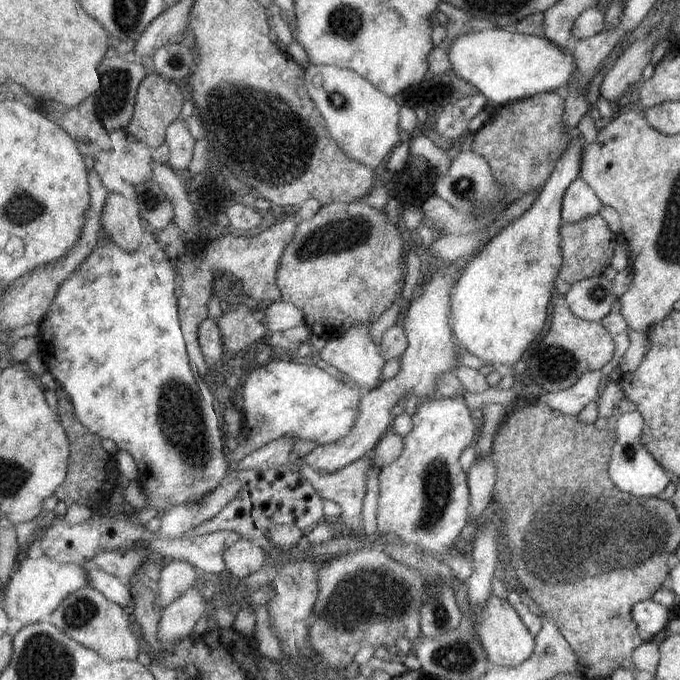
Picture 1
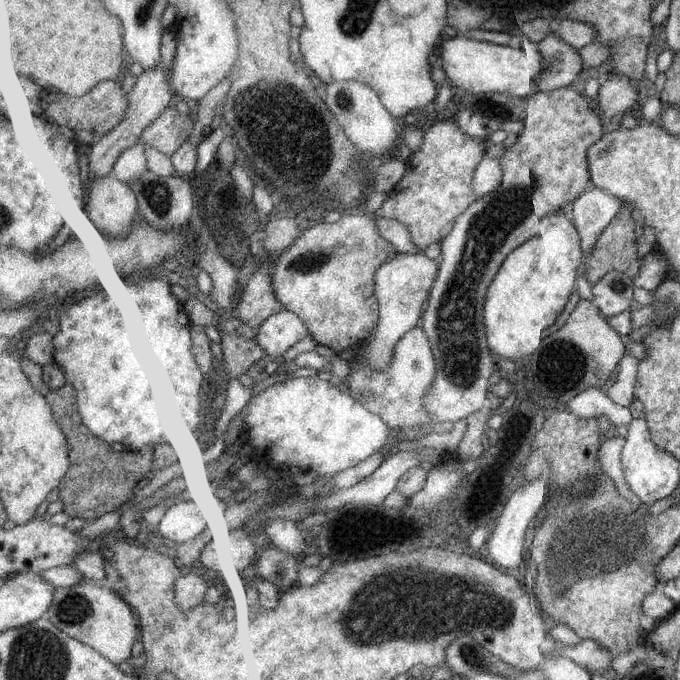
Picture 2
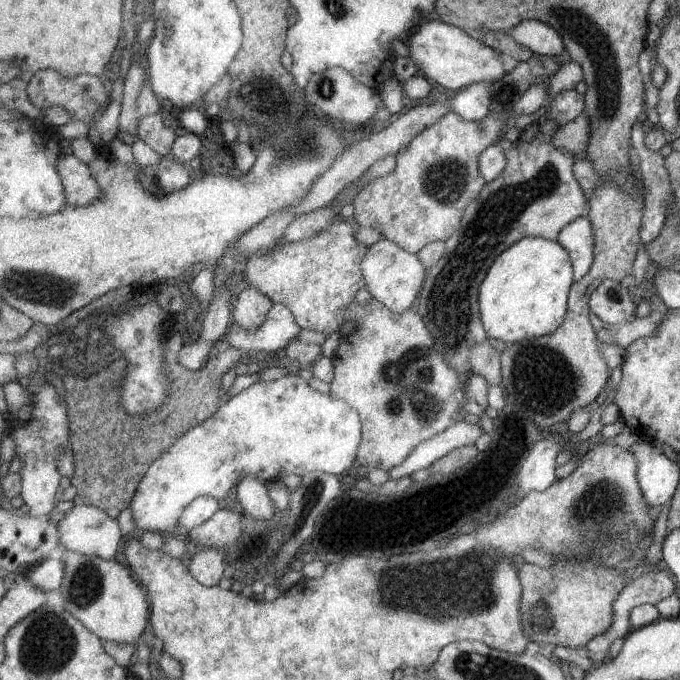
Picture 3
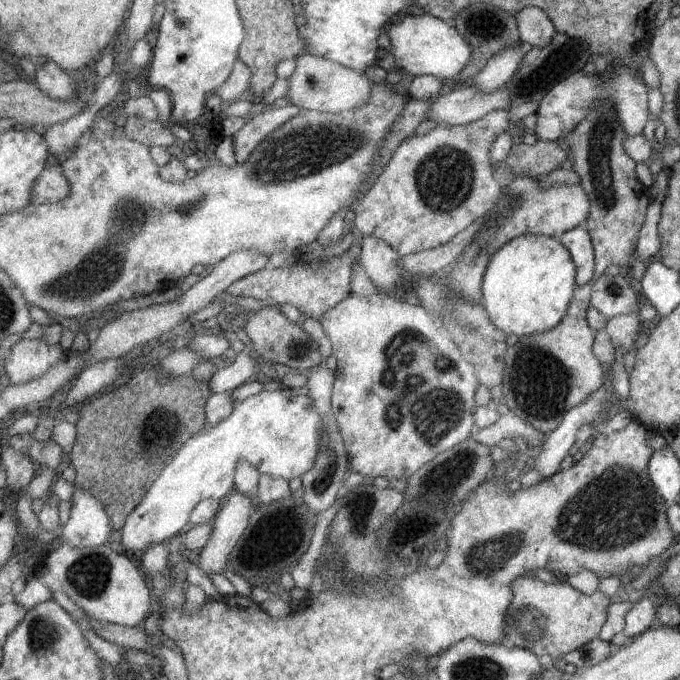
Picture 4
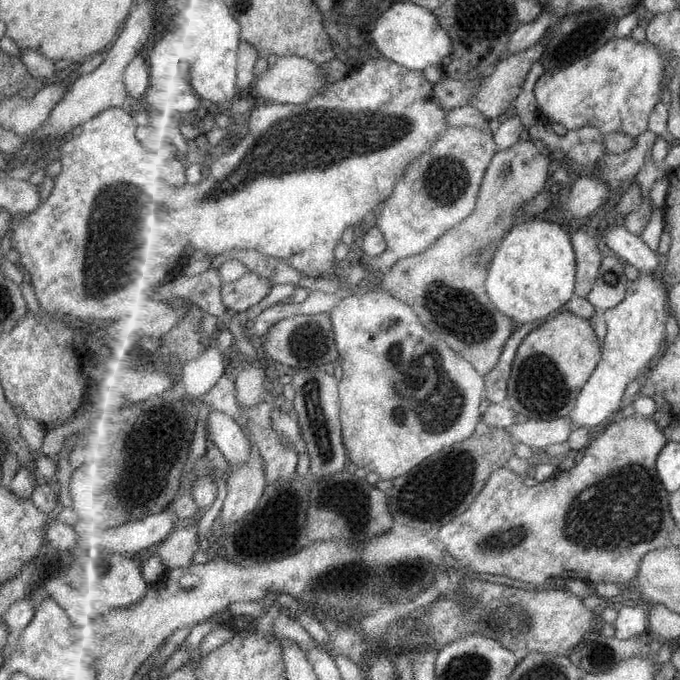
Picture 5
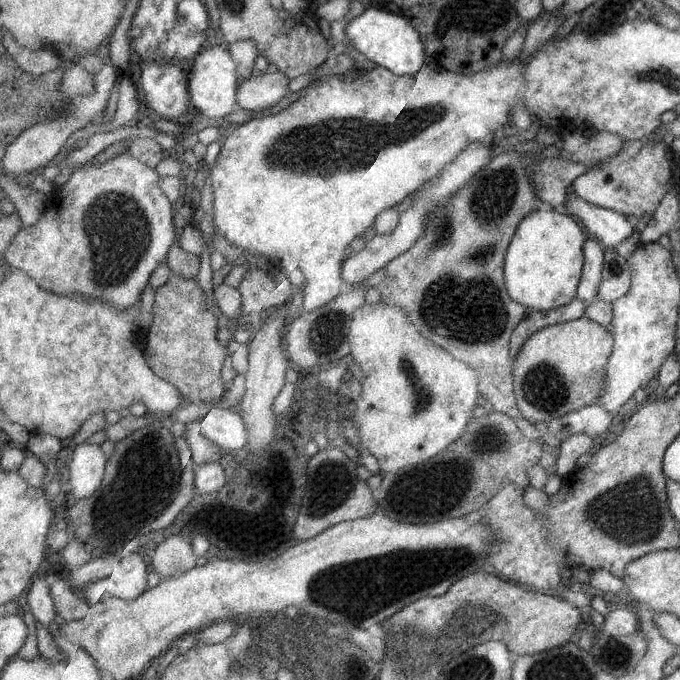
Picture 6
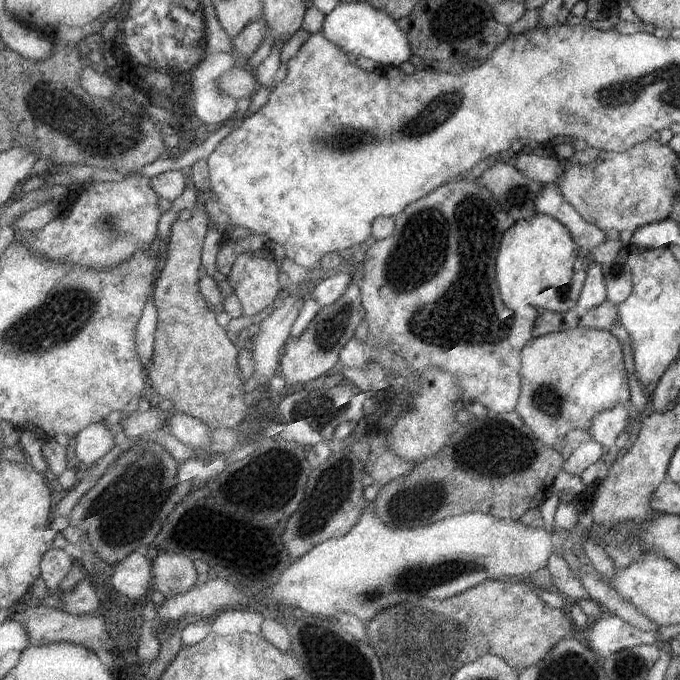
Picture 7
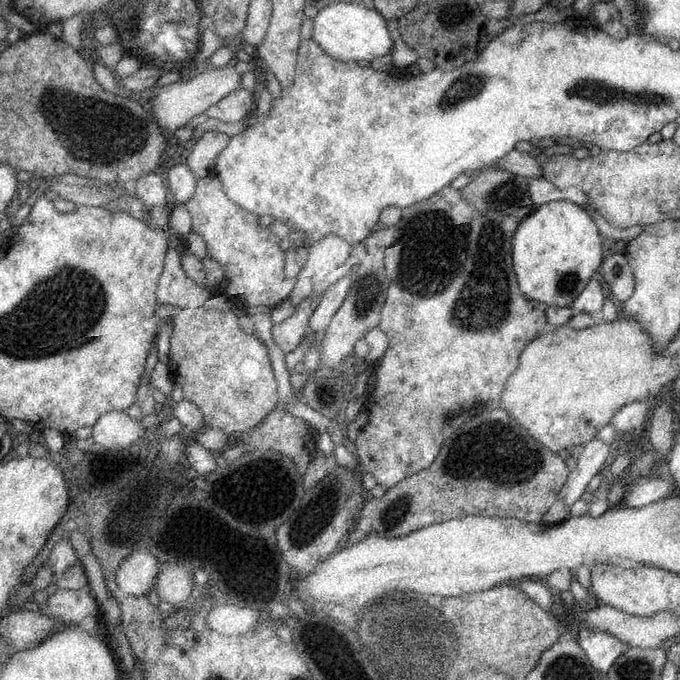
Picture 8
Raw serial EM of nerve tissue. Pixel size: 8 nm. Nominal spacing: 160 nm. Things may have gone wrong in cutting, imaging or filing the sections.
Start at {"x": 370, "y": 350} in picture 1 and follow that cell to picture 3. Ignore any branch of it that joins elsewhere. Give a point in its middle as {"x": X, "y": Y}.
{"x": 395, "y": 277}

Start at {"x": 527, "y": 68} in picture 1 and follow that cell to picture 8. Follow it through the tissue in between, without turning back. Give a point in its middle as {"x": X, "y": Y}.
{"x": 348, "y": 31}

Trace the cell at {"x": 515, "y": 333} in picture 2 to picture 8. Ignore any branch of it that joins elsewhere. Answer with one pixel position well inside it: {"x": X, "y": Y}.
{"x": 557, "y": 249}

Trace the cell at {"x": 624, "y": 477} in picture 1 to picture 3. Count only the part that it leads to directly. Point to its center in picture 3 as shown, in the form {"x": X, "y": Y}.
{"x": 657, "y": 476}

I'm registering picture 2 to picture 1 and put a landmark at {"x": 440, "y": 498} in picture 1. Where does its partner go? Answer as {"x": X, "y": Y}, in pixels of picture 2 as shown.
{"x": 454, "y": 511}

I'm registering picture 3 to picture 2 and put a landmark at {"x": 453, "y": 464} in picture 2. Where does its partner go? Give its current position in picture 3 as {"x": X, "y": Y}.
{"x": 442, "y": 460}

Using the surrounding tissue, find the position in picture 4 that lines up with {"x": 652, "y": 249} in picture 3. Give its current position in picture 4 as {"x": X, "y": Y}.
{"x": 652, "y": 249}

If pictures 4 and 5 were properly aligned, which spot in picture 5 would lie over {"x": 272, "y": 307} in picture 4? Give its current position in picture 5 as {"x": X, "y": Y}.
{"x": 272, "y": 303}

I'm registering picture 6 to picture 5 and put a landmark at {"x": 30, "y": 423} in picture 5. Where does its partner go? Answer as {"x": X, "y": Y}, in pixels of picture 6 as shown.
{"x": 25, "y": 427}

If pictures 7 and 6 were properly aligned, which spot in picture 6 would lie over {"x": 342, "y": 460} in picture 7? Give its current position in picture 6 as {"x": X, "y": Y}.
{"x": 339, "y": 455}

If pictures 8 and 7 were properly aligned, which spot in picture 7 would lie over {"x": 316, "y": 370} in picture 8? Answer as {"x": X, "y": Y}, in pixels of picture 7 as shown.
{"x": 300, "y": 375}

